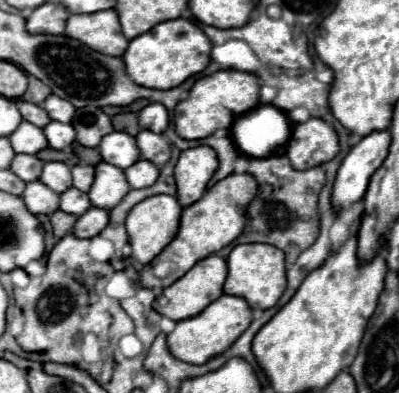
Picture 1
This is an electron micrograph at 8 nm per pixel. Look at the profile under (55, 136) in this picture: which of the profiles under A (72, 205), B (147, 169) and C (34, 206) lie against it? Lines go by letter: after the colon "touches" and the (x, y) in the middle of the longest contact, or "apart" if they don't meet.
A: apart
B: apart
C: apart

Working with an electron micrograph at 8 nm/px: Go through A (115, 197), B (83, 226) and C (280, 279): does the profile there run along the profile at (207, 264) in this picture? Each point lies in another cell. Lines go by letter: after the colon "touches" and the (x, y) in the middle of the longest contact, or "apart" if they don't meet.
A: apart
B: apart
C: touches (226, 275)

